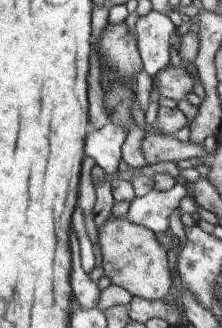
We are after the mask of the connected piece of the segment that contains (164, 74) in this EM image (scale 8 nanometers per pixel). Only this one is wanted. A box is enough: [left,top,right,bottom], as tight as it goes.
[151,65,193,102]

